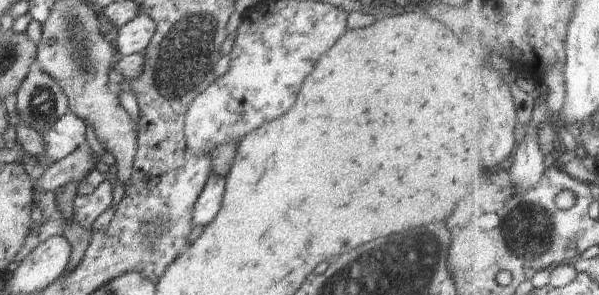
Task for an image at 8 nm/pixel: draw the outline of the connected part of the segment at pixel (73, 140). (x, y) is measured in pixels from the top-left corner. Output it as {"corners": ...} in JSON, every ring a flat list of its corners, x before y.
{"corners":[[69,111,56,123,50,125,42,135,47,145,47,151,42,158,37,158,37,160,42,165,44,160,50,160,51,163,54,163,70,155,84,143,86,124,84,120]]}

